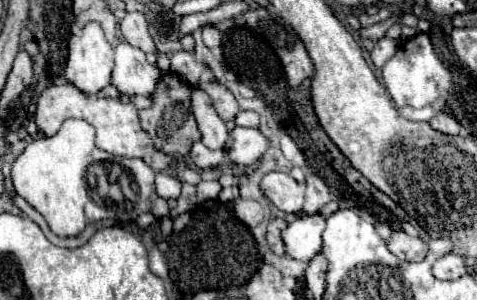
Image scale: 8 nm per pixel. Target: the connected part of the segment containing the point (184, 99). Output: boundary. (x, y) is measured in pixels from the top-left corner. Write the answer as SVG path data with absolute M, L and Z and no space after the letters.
M168 73L158 81L158 87L152 95L152 101L154 101L154 105L150 109L138 111L142 129L148 133L148 137L152 139L152 143L158 151L174 157L176 179L180 183L198 185L200 183L200 173L196 173L196 169L192 169L192 167L186 167L186 157L190 155L192 143L202 137L200 131L198 131L196 119L190 111L190 85L184 79L180 79L176 73Z

